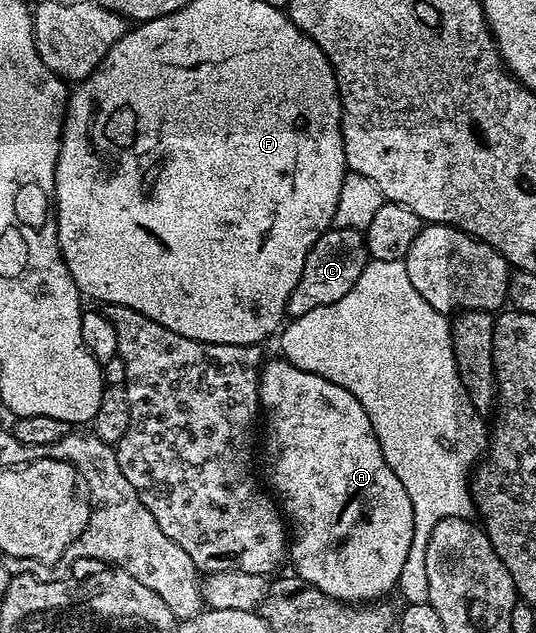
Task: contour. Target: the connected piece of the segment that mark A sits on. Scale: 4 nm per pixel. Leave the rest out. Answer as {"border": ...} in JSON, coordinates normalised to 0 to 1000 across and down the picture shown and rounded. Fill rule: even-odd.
{"border":[[[515,562],[493,573],[487,580],[487,627],[485,652],[491,656],[491,692],[494,686],[494,742],[502,747],[502,761],[509,766],[507,779],[515,791],[528,796],[528,812],[543,826],[543,861],[535,875],[547,882],[547,894],[552,912],[576,919],[595,935],[610,935],[610,942],[631,945],[646,954],[694,954],[720,943],[724,932],[731,934],[744,916],[744,904],[752,904],[752,891],[759,886],[759,872],[767,866],[771,852],[771,810],[767,809],[767,790],[744,765],[744,752],[722,739],[715,727],[715,708],[707,708],[707,695],[692,676],[692,664],[685,664],[685,651],[677,651],[677,638],[662,632],[647,613],[632,607],[618,607],[618,600],[603,600],[603,594],[588,594],[580,588],[565,588],[565,581],[550,581],[528,562]]]}

